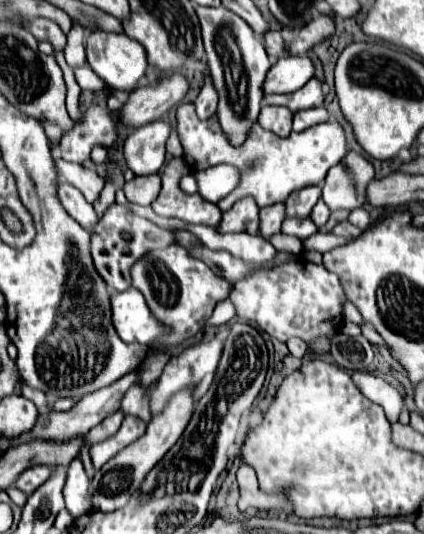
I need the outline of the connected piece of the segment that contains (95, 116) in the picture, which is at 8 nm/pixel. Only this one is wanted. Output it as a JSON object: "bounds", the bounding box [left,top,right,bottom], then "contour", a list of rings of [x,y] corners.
{"bounds":[59,105,117,163],"contour":[[[91,105],[85,113],[85,121],[77,123],[71,129],[71,133],[63,135],[63,139],[59,143],[61,157],[65,161],[81,163],[89,157],[89,153],[95,145],[101,143],[105,147],[111,147],[117,139],[115,125],[117,123],[107,109],[101,109],[99,105]]]}

